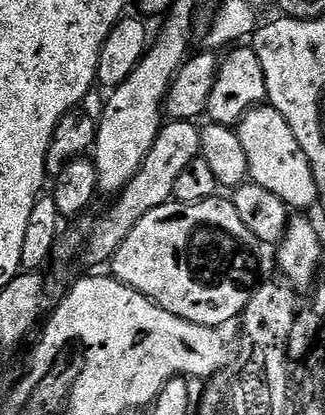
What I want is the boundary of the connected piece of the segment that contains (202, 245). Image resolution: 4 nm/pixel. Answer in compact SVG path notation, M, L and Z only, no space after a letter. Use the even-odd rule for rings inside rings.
M212 198L196 204L172 202L157 206L157 210L149 210L149 214L145 214L145 218L141 218L141 222L137 222L137 226L129 230L129 238L121 242L121 246L111 257L110 275L152 300L157 307L169 310L169 314L177 314L177 318L191 324L219 330L222 329L222 324L227 324L230 320L238 321L247 309L251 293L257 287L257 241L253 234L249 234L245 222L241 222L237 206L233 206L229 198L219 199Z

